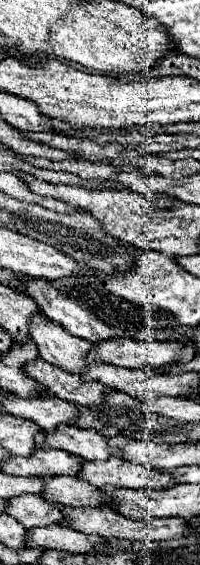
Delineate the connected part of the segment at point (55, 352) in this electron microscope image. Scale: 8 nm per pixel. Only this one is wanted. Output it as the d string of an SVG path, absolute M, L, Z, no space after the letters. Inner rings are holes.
M35 314L29 320L29 336L37 344L39 356L53 366L59 366L67 372L81 374L83 368L87 366L85 356L91 350L91 342L71 336L69 332L63 330L61 324Z

